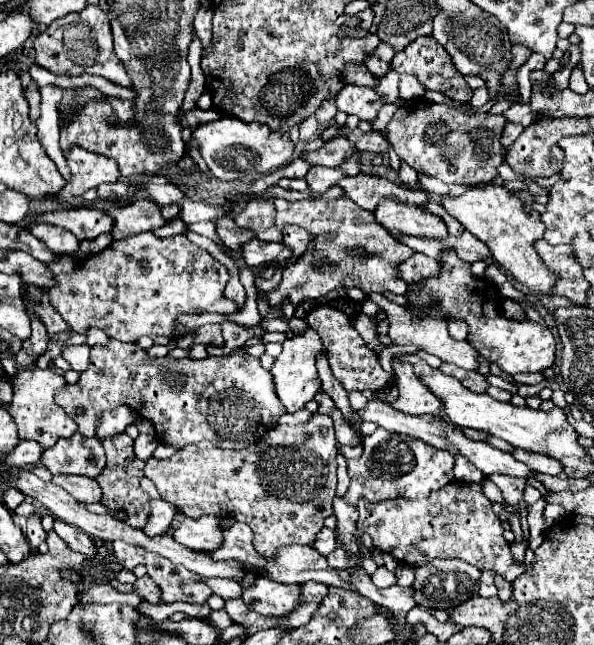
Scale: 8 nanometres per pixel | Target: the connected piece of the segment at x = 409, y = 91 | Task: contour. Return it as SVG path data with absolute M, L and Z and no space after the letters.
M401 75L399 99L411 101L413 97L423 97L423 95L425 95L425 87L421 87L421 83L417 81L415 75Z

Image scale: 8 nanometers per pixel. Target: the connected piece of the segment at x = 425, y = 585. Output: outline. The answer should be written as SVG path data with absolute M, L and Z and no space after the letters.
M435 559L435 561L415 569L415 583L413 583L415 601L417 601L417 605L421 605L425 609L445 609L445 611L453 609L459 603L477 595L479 577L481 577L481 571L461 559L451 559L451 561Z

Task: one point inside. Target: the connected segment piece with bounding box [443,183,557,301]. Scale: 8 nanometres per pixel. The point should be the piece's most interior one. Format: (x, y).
(510, 229)

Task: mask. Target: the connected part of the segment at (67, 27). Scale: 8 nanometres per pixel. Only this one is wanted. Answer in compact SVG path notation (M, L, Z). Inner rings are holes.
M87 5L83 11L69 13L61 19L53 21L43 33L37 35L35 51L37 51L37 57L35 57L37 65L45 67L47 71L51 71L55 75L77 77L77 75L91 73L91 75L101 75L115 85L133 89L123 61L113 51L109 19L99 5Z

